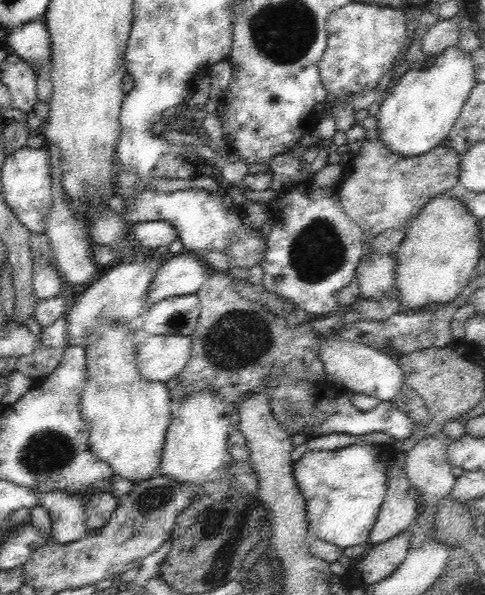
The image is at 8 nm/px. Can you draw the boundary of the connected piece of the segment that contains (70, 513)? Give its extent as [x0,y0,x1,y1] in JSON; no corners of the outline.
[39,491,88,543]

